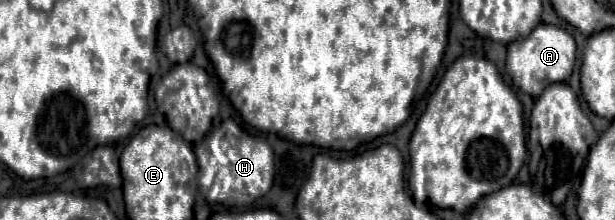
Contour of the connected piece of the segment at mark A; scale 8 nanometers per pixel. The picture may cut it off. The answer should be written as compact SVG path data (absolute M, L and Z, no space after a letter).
M540 23L526 39L516 39L508 45L506 71L512 77L516 89L532 95L534 99L552 83L562 83L570 79L576 63L576 43L570 33L554 25Z

